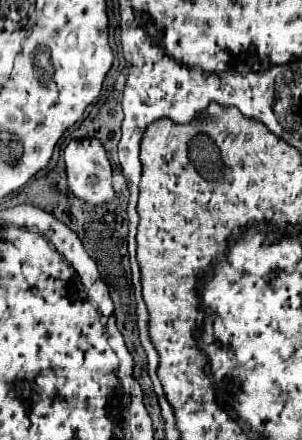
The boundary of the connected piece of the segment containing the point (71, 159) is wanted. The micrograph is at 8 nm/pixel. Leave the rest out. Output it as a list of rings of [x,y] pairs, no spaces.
[[[82,138],[82,140],[72,140],[64,148],[64,160],[66,160],[66,174],[68,174],[68,186],[74,196],[84,200],[86,204],[100,206],[104,202],[114,200],[114,190],[112,190],[112,166],[108,160],[108,154],[100,140],[96,138]]]

